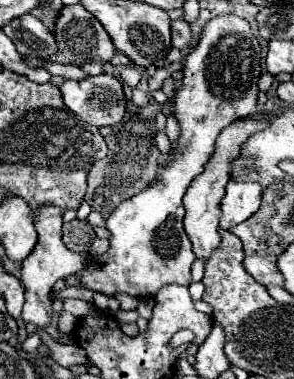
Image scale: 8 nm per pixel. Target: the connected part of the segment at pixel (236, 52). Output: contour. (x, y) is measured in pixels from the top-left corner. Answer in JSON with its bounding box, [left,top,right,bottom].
[74,16,260,298]

